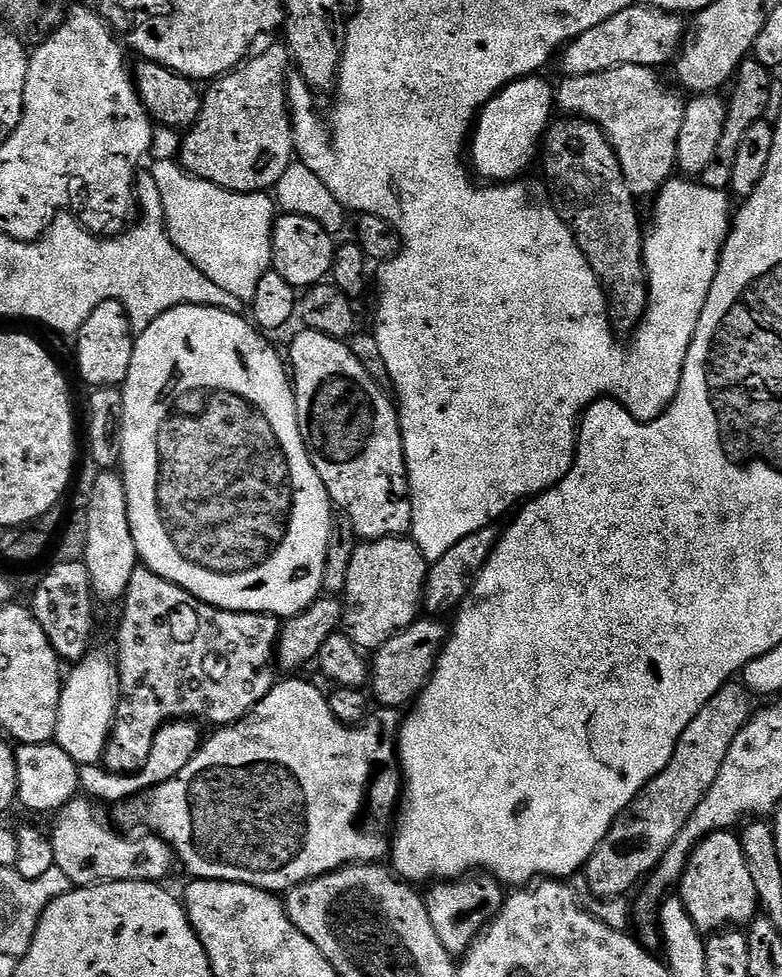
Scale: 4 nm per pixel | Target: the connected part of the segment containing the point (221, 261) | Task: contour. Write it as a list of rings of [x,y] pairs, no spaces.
[[[158,162],[149,167],[158,185],[164,207],[164,225],[170,242],[190,258],[210,282],[222,286],[234,298],[251,302],[258,290],[258,282],[272,267],[272,245],[266,242],[266,224],[260,212],[252,208],[253,193],[227,192],[216,184],[196,177],[177,178],[172,174],[173,163]]]

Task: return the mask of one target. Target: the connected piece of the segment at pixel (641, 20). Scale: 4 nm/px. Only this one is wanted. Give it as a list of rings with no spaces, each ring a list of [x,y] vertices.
[[[634,2],[626,10],[606,18],[602,26],[586,30],[576,40],[571,40],[563,49],[564,76],[585,76],[595,72],[605,72],[623,64],[637,64],[656,68],[660,64],[671,65],[681,51],[686,39],[686,24],[677,13],[662,8],[649,8],[647,3]]]

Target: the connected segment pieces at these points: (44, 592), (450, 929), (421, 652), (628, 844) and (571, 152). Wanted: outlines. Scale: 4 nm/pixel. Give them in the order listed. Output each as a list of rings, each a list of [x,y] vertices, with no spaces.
[[[83,562],[53,563],[53,568],[40,580],[36,593],[32,596],[30,607],[36,621],[46,630],[50,646],[64,662],[79,662],[88,655],[92,640],[92,600],[94,593],[88,583],[88,567]]]
[[[489,872],[469,874],[454,880],[441,880],[433,883],[426,892],[426,903],[430,922],[434,925],[442,946],[454,958],[460,958],[471,948],[476,937],[492,923],[492,920],[502,910],[506,899],[505,885]]]
[[[417,618],[409,628],[375,649],[376,657],[370,660],[370,692],[379,707],[403,709],[403,704],[411,705],[428,684],[446,639],[445,625],[443,628],[440,623],[436,618]]]
[[[729,683],[682,730],[682,738],[678,738],[678,746],[674,750],[674,758],[650,781],[645,788],[630,802],[630,806],[612,823],[606,838],[594,850],[594,854],[584,865],[582,873],[589,882],[589,890],[593,897],[606,900],[612,897],[627,897],[632,887],[639,885],[653,872],[666,850],[678,838],[686,821],[692,817],[694,810],[702,802],[702,798],[714,786],[714,778],[718,778],[718,770],[722,770],[722,761],[726,758],[726,750],[730,750],[730,742],[742,730],[742,726],[752,717],[753,697],[746,687],[739,683]]]
[[[559,118],[553,119],[549,123],[548,131],[544,133],[542,141],[542,160],[544,156],[544,176],[548,179],[548,188],[552,191],[551,207],[555,208],[556,213],[560,215],[566,222],[566,226],[574,234],[574,238],[578,242],[578,246],[582,250],[582,254],[590,262],[590,266],[594,270],[594,274],[600,279],[600,286],[604,289],[604,294],[608,298],[608,306],[610,309],[611,319],[614,321],[615,327],[635,329],[636,325],[644,319],[644,312],[648,309],[648,281],[644,275],[644,238],[645,229],[640,229],[640,212],[636,209],[638,204],[637,197],[633,196],[630,186],[626,182],[626,178],[622,174],[622,166],[618,162],[616,152],[612,148],[606,133],[601,130],[600,125],[593,124],[592,121],[583,118]]]

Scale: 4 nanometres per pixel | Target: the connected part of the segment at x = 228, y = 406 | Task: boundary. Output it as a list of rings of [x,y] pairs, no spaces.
[[[180,304],[174,310],[166,310],[166,314],[154,318],[154,322],[150,322],[150,326],[146,326],[146,330],[135,337],[134,354],[130,358],[130,374],[124,379],[122,385],[124,409],[120,415],[120,445],[122,446],[122,454],[120,455],[119,467],[122,469],[124,477],[126,506],[128,507],[128,517],[130,518],[130,534],[134,538],[134,546],[136,547],[139,563],[143,567],[150,569],[154,574],[158,574],[170,582],[174,582],[174,586],[182,586],[182,590],[186,590],[194,598],[198,598],[202,602],[213,604],[215,608],[230,610],[231,612],[265,612],[268,616],[291,618],[300,612],[304,612],[321,595],[324,586],[324,567],[328,561],[326,550],[330,542],[334,505],[331,498],[328,497],[328,491],[322,482],[322,478],[318,478],[318,470],[314,470],[314,462],[310,462],[310,454],[306,450],[306,446],[302,442],[302,434],[298,430],[296,394],[290,379],[289,369],[286,367],[282,356],[282,361],[280,361],[279,354],[272,349],[272,344],[267,339],[271,340],[267,335],[257,331],[244,316],[235,316],[229,312],[224,312],[220,308],[208,308],[205,304]]]

